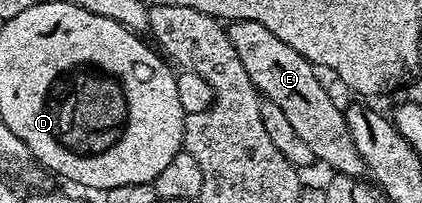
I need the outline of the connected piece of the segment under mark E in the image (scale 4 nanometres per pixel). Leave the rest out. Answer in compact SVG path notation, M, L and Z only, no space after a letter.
M256 20L230 22L228 33L232 48L236 48L236 56L240 56L240 64L244 64L244 72L248 72L254 89L262 98L272 100L272 104L284 111L285 118L292 123L300 140L304 140L304 144L312 148L315 159L331 166L334 174L365 179L368 171L364 156L356 152L356 144L352 140L352 132L348 132L343 107L338 107L330 99L325 84L318 79L319 71L314 63L300 56L296 48L284 44L280 36L272 36L272 32L268 32L264 24L256 24Z

